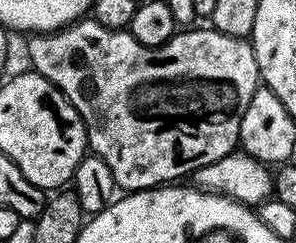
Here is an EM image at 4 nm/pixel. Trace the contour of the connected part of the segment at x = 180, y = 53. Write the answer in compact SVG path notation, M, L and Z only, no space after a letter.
M84 16L79 21L72 22L70 26L62 26L60 30L55 30L51 34L37 34L26 39L27 54L31 57L30 69L49 79L67 97L69 104L73 104L73 108L81 116L84 128L87 129L87 145L90 153L96 154L98 158L105 160L105 164L109 164L109 172L113 172L113 180L120 191L154 190L157 186L186 179L183 178L186 174L187 177L194 175L197 168L213 164L213 160L221 160L221 156L232 153L239 146L241 120L245 116L245 108L249 108L253 92L261 85L257 56L246 38L234 38L214 28L195 29L187 28L182 32L176 32L170 40L160 46L146 46L134 38L130 29L110 30L95 21L94 17Z

